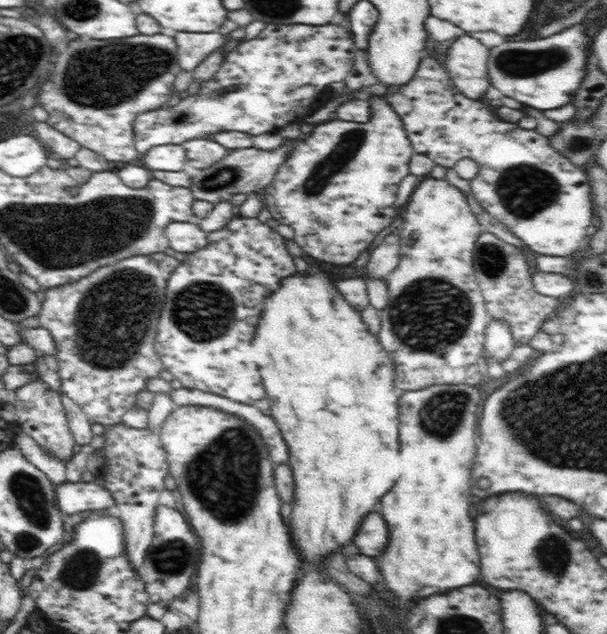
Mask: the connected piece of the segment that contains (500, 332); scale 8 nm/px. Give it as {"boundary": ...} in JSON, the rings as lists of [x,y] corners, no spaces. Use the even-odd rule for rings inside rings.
{"boundary":[[[490,318],[486,331],[486,343],[484,350],[498,363],[506,361],[516,348],[516,341],[512,337],[510,328],[505,321]]]}

